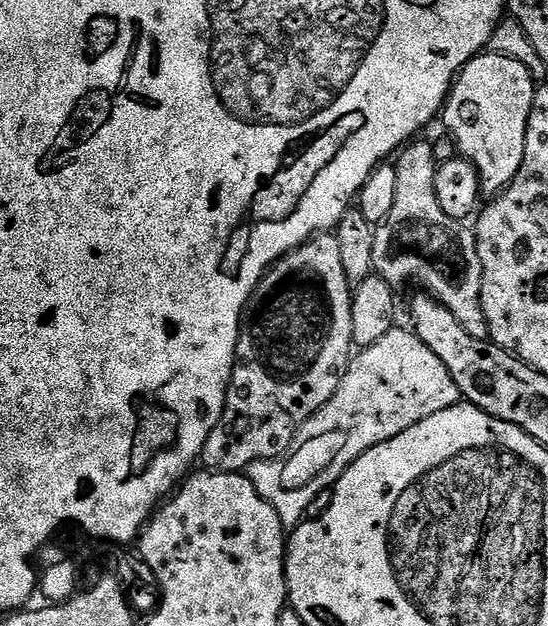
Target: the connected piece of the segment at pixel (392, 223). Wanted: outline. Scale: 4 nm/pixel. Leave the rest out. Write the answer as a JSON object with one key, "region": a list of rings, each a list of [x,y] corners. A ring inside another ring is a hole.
{"region":[[[420,140],[412,141],[410,144],[402,147],[398,151],[397,159],[394,163],[395,171],[397,172],[397,197],[393,200],[393,209],[389,211],[389,216],[384,222],[378,223],[375,226],[375,239],[373,240],[373,264],[375,265],[374,273],[380,278],[384,278],[393,287],[402,288],[406,282],[416,282],[419,288],[422,288],[432,298],[436,298],[442,306],[447,306],[456,316],[459,317],[459,323],[465,328],[465,332],[469,332],[478,338],[487,338],[487,321],[485,320],[485,312],[481,308],[481,280],[483,279],[483,269],[481,268],[481,256],[477,256],[477,242],[475,235],[470,225],[464,224],[460,219],[453,216],[445,216],[444,210],[441,209],[441,204],[437,204],[437,188],[435,181],[437,180],[438,165],[435,161],[435,147],[430,141],[419,142]]]}

